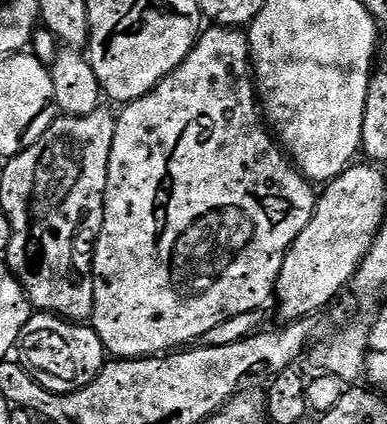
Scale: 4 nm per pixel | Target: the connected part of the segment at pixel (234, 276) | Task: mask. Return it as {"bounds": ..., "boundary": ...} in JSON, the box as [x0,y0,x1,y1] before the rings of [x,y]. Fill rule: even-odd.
{"bounds":[90,25,318,359],"boundary":[[[212,25],[209,26],[209,28],[209,31],[207,28],[207,30],[201,34],[200,40],[194,45],[194,49],[188,54],[186,61],[182,61],[182,65],[178,65],[178,69],[174,69],[174,73],[170,73],[153,91],[146,93],[141,99],[135,99],[134,102],[127,104],[127,106],[121,110],[124,112],[119,112],[116,121],[114,145],[110,149],[108,184],[106,185],[106,193],[104,194],[104,230],[101,231],[99,237],[96,239],[96,254],[92,264],[92,271],[96,274],[96,288],[94,289],[94,305],[92,306],[92,317],[90,320],[92,330],[96,331],[98,337],[104,342],[105,352],[116,359],[146,359],[149,357],[159,357],[165,353],[172,353],[177,349],[184,349],[189,345],[195,344],[200,340],[204,333],[210,332],[210,329],[217,328],[217,326],[222,325],[223,322],[230,321],[232,317],[236,317],[239,314],[250,313],[251,311],[260,311],[261,308],[263,308],[263,303],[266,302],[267,299],[271,300],[273,296],[275,296],[276,282],[280,276],[280,270],[284,265],[284,259],[288,255],[288,250],[294,245],[298,233],[302,233],[302,229],[306,229],[306,225],[310,225],[310,217],[316,208],[318,195],[314,190],[313,184],[304,178],[304,174],[300,172],[299,167],[295,166],[291,158],[285,154],[281,144],[270,134],[269,128],[262,118],[262,111],[258,106],[258,92],[254,86],[252,54],[248,48],[247,34],[245,34],[243,30],[235,27]]]}

